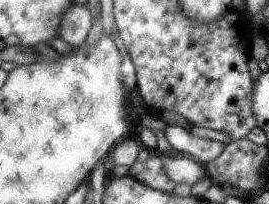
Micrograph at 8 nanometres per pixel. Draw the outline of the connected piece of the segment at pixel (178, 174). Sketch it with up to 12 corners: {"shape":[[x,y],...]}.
{"shape":[[188,155],[160,157],[166,176],[193,186],[207,177],[204,166]]}

